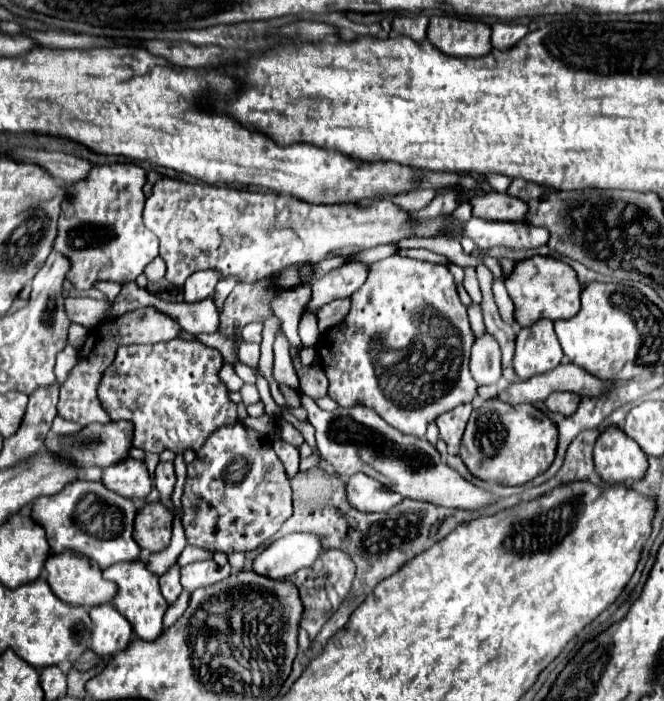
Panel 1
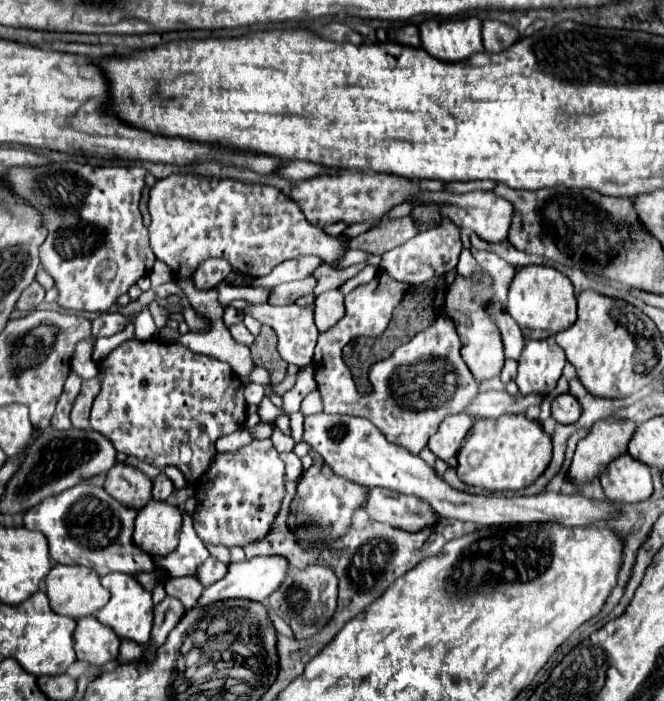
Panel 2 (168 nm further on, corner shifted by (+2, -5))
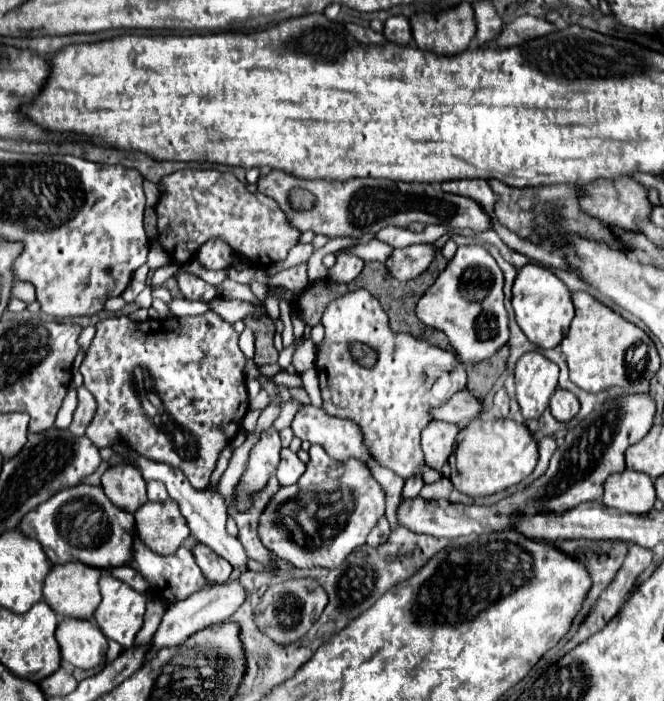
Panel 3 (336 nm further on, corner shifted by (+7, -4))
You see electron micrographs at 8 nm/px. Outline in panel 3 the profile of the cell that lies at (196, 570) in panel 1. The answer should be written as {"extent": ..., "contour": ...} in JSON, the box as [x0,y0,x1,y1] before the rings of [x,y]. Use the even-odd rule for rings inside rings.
{"extent":[193,544,233,582],"contour":[[[195,544],[193,546],[193,554],[195,554],[195,562],[197,566],[201,568],[203,576],[209,580],[209,582],[225,582],[231,572],[233,572],[233,566],[219,558],[209,546],[203,546],[203,544]]]}

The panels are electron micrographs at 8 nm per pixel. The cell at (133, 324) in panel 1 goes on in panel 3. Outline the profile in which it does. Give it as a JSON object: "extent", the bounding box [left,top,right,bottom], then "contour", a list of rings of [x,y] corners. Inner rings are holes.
{"extent":[69,386,95,436],"contour":[[[83,386],[77,390],[79,394],[79,404],[77,404],[77,410],[73,414],[73,422],[69,426],[69,430],[75,434],[75,436],[83,436],[85,434],[85,428],[87,424],[91,422],[93,418],[93,412],[95,412],[95,398],[89,390],[85,390]]]}

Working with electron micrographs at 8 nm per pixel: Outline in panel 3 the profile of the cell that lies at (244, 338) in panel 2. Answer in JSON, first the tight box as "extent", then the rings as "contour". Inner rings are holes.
{"extent":[79,312,249,490],"contour":[[[207,312],[201,316],[185,316],[185,318],[175,318],[175,320],[145,320],[145,322],[133,322],[127,316],[115,316],[115,318],[107,318],[101,320],[97,324],[97,334],[87,350],[87,356],[79,368],[79,372],[85,378],[85,388],[93,394],[93,398],[97,400],[97,410],[95,416],[91,420],[91,424],[87,426],[87,438],[99,448],[99,446],[111,446],[111,444],[125,444],[129,446],[133,452],[137,452],[143,458],[155,460],[155,462],[163,462],[169,464],[173,468],[183,470],[183,474],[187,476],[187,480],[191,482],[193,488],[203,490],[209,484],[211,472],[215,470],[215,462],[219,452],[237,436],[243,416],[249,410],[249,396],[247,396],[247,386],[245,386],[245,374],[243,374],[243,366],[245,366],[245,354],[239,348],[239,334],[235,332],[235,328],[225,322],[219,314],[215,312]]]}

